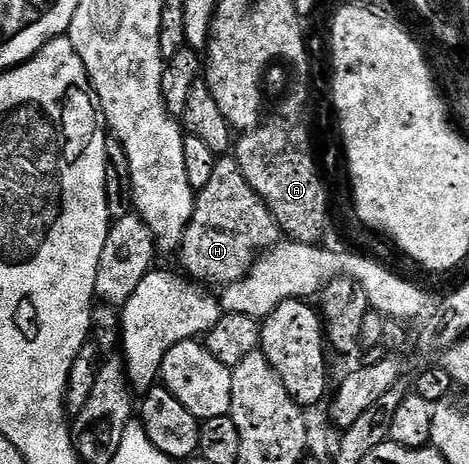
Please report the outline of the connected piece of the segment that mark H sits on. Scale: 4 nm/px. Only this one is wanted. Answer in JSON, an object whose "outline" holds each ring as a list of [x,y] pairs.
{"outline":[[[223,155],[216,162],[216,170],[212,170],[208,186],[196,193],[194,213],[183,234],[180,257],[185,275],[206,286],[234,284],[244,279],[259,256],[269,252],[283,236],[268,206],[248,186],[248,178],[244,178],[233,155]]]}

